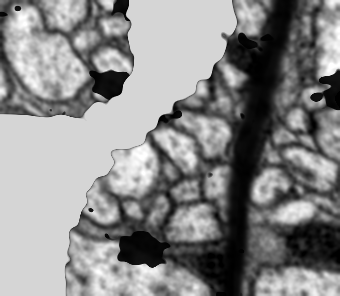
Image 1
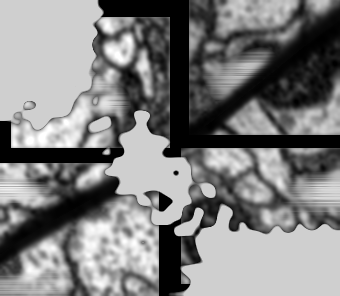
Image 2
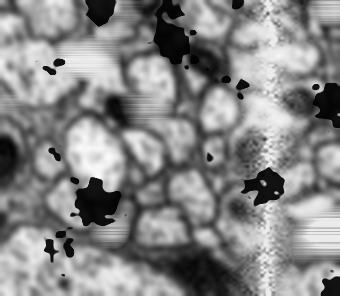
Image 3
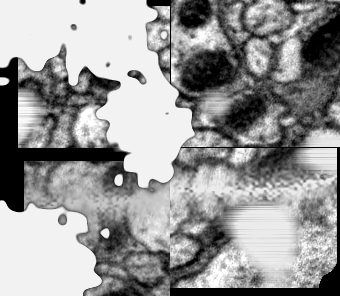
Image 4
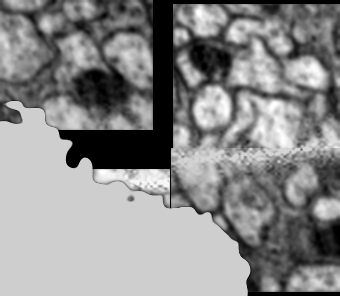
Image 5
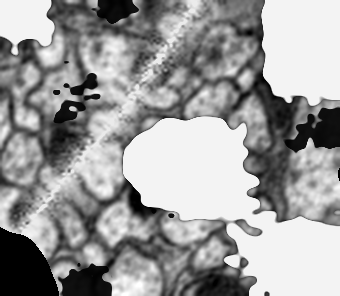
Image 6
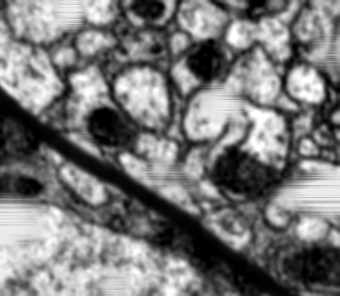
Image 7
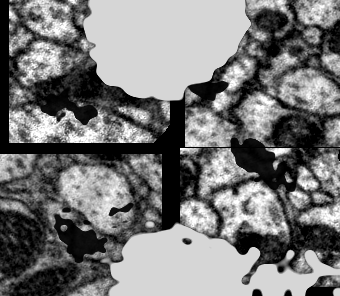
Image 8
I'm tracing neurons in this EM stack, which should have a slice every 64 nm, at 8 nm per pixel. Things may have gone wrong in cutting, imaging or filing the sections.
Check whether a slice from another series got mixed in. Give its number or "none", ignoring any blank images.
2

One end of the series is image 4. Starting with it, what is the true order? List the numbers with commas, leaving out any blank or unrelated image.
4, 3, 1, 6, 5, 7, 8

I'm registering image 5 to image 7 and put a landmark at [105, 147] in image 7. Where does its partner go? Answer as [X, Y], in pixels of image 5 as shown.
[96, 111]

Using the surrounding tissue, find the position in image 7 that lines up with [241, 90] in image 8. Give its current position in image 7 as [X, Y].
[87, 59]

